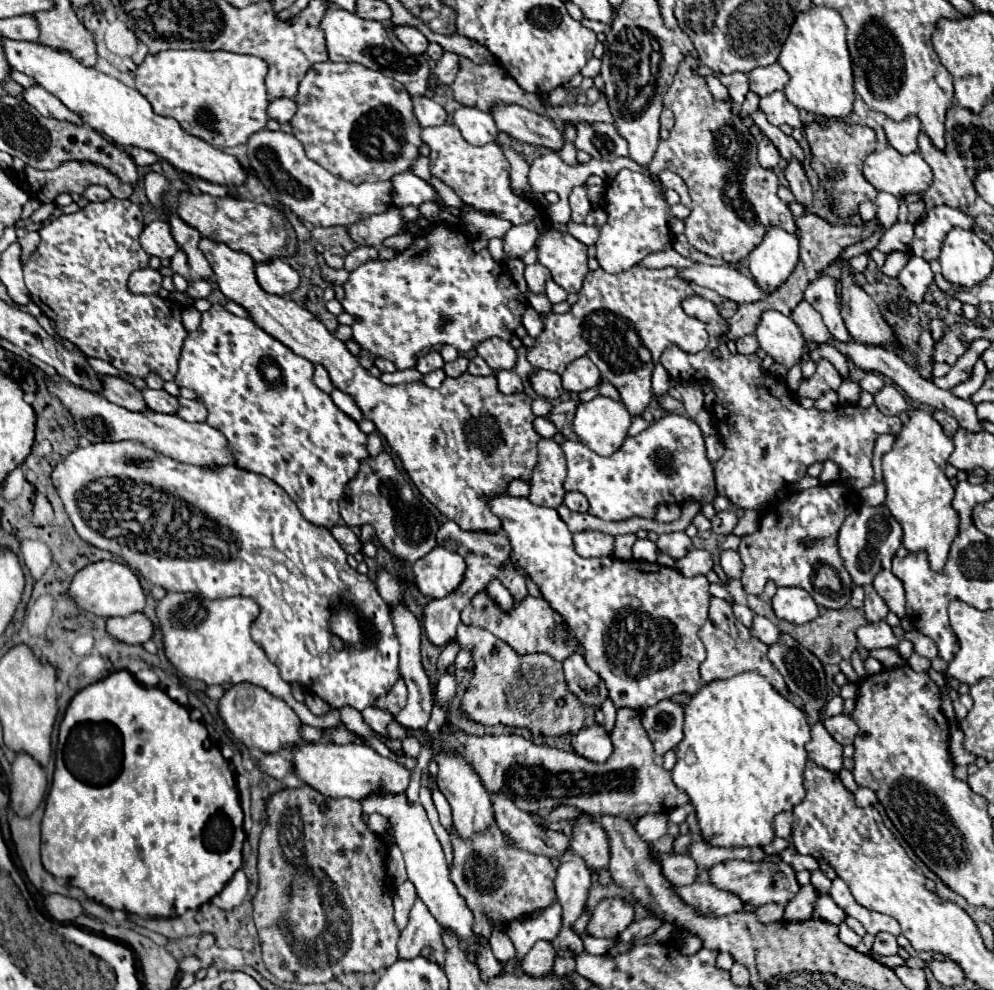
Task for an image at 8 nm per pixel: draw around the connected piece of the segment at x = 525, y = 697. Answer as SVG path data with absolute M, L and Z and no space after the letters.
M459 624L457 628L457 644L473 652L473 680L463 696L463 712L481 724L507 724L507 726L525 726L533 732L541 732L545 736L557 734L573 734L585 722L585 704L569 692L563 678L563 664L553 660L549 654L517 654L509 644L493 636L489 630L473 628L467 624Z

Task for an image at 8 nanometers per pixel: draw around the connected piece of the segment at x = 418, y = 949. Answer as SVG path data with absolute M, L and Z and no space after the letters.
M415 900L409 912L409 922L401 930L397 948L399 948L399 958L409 960L423 952L431 952L433 958L441 964L441 956L445 952L443 942L441 942L441 926L437 924L437 920L431 916L431 912L421 900Z

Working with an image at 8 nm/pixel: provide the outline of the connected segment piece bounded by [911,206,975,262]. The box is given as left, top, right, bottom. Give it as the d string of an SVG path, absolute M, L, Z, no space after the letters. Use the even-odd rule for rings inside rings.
M949 206L931 208L927 212L927 216L915 224L911 254L921 256L927 262L933 258L939 258L943 238L953 226L961 226L961 228L971 230L975 226L975 222L971 216L963 214L961 210L949 208Z

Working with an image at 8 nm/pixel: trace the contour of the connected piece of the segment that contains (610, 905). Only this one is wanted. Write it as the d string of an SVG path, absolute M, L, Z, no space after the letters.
M619 896L603 898L591 914L587 934L595 938L617 938L633 922L633 914L633 906L627 900Z

